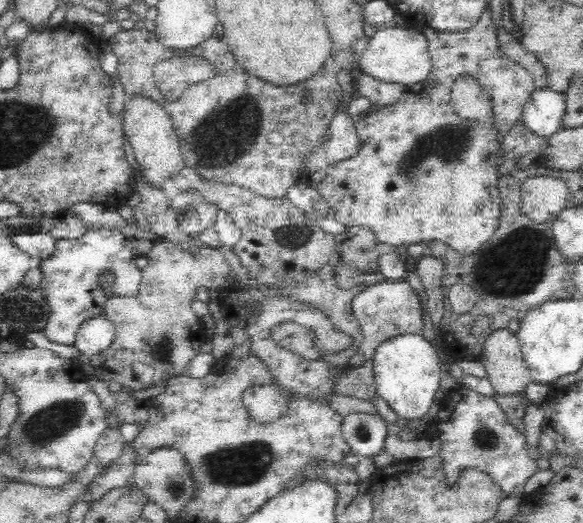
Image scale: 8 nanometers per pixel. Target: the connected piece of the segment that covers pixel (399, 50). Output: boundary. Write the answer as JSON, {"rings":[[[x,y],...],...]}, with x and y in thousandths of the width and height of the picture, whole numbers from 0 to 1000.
{"rings":[[[660,44],[633,73],[612,128],[650,151],[683,159],[686,166],[700,166],[708,159],[724,157],[738,138],[739,126],[732,69],[726,61],[717,61],[705,50],[688,52]]]}

